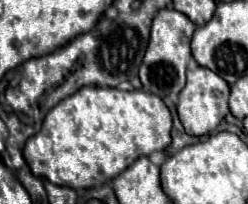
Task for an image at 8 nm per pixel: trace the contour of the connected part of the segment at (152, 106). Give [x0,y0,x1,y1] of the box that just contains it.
[24,86,172,188]

